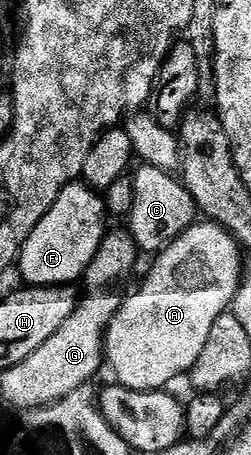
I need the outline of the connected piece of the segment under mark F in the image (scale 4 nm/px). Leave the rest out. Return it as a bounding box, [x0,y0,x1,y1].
[18,181,106,287]

